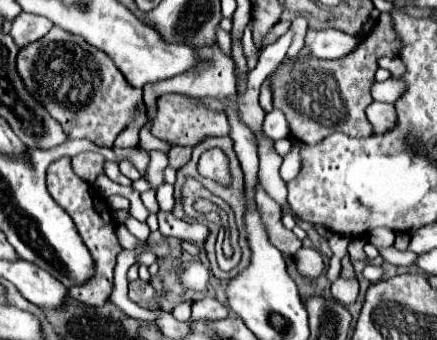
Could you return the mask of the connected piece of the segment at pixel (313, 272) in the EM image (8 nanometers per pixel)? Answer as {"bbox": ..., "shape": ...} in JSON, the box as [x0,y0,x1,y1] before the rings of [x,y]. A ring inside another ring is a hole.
{"bbox":[295,249,325,279],"shape":[[[299,249],[295,253],[295,265],[299,275],[305,279],[317,279],[325,269],[323,257],[317,249]]]}

